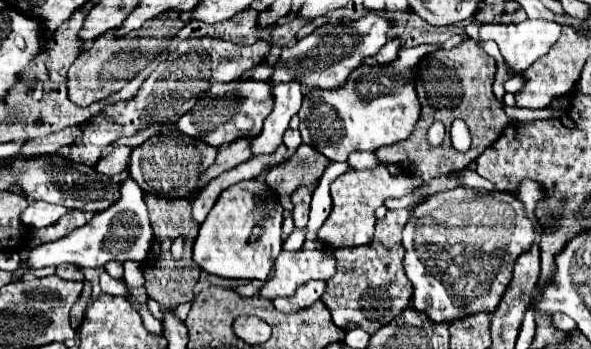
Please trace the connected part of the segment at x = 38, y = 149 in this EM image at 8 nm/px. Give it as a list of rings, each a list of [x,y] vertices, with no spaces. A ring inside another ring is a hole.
[[[74,124],[74,126],[66,126],[60,132],[54,132],[46,138],[36,138],[36,140],[28,140],[24,144],[24,148],[20,150],[18,156],[28,158],[28,156],[40,156],[40,154],[54,154],[54,152],[64,152],[68,154],[68,150],[72,148],[74,140],[82,134],[82,126]]]

